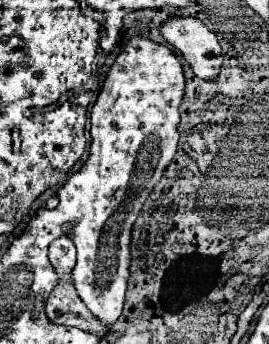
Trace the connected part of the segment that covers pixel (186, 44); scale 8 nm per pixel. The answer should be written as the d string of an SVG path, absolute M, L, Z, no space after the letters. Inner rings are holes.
M169 16L161 24L161 36L191 66L195 76L215 80L223 62L217 36L195 16Z

